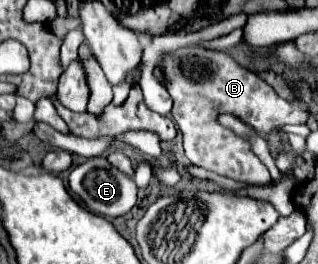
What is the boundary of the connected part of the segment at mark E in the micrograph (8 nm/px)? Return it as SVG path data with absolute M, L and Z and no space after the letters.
M91 157L85 163L77 165L69 175L69 189L83 201L87 211L101 217L121 217L129 213L137 201L135 181L119 173L119 169L109 165L105 157Z

